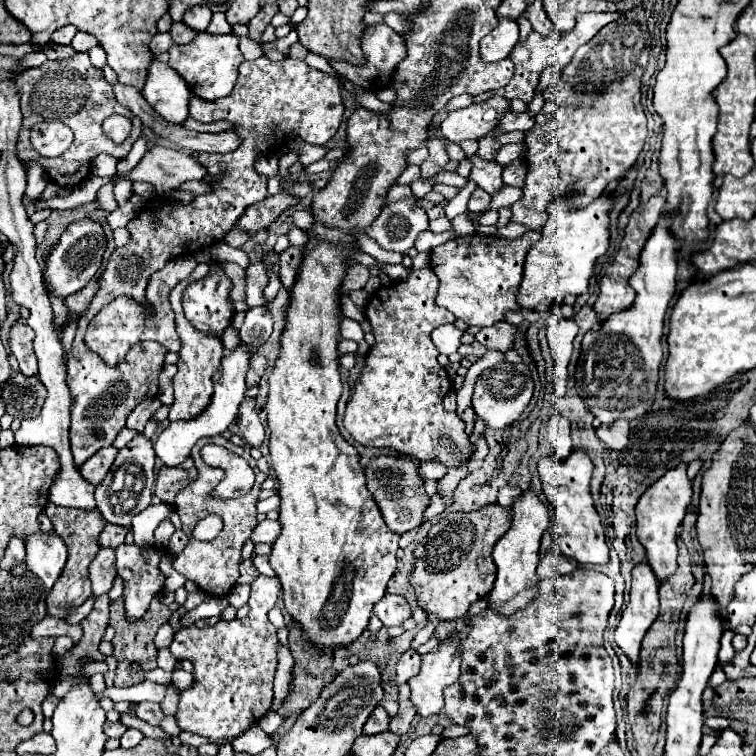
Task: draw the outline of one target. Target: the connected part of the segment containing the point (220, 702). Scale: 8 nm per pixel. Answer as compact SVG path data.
M257 576L251 584L251 610L243 620L221 620L209 628L191 626L175 634L169 646L171 654L177 660L189 660L193 664L193 686L181 692L175 714L181 730L207 736L213 744L221 746L235 740L269 712L277 666L277 628L267 620L267 612L275 606L279 592L281 582L277 576Z

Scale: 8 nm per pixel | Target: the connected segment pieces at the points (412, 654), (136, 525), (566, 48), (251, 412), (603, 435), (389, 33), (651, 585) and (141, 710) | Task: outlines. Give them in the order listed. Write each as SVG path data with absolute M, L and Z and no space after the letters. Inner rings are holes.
M409 648L405 654L401 654L399 656L399 662L397 662L397 676L395 676L397 686L403 686L413 676L417 676L419 666L421 666L421 656L417 654L417 650L411 650Z
M159 502L159 504L149 504L143 512L133 516L131 530L133 530L133 536L135 536L135 544L141 550L149 550L149 548L155 546L153 532L163 520L167 520L171 516L171 512L173 512L173 506Z
M589 12L589 14L581 14L577 16L577 24L573 30L569 30L567 34L563 34L563 38L557 42L553 40L551 36L541 36L539 32L531 32L527 36L527 40L523 42L517 42L513 52L509 54L509 60L515 64L515 76L511 78L511 82L505 86L505 88L499 88L497 92L489 92L489 94L483 94L483 96L477 96L475 102L479 100L485 100L489 96L501 96L501 98L507 98L507 100L513 100L513 98L521 98L523 102L531 102L533 96L535 96L535 88L537 88L537 78L541 74L543 68L547 66L567 66L571 62L571 56L575 54L575 50L583 44L587 44L589 40L607 24L619 20L621 16L625 16L625 12Z
M245 398L241 402L239 416L237 416L237 428L249 446L259 448L263 444L265 430L263 430L259 416L257 416L257 410L255 410L255 398Z
M615 420L611 426L599 426L595 428L595 434L599 440L603 440L611 450L623 450L627 446L629 436L629 422L627 420Z
M375 24L375 26L369 26L365 28L365 32L361 34L361 50L363 50L363 56L365 56L365 62L359 64L359 66L353 66L349 62L341 62L341 60L331 60L331 68L347 78L349 82L365 88L365 90L381 90L385 88L389 82L391 82L391 74L395 70L395 66L407 56L407 48L405 48L405 40L403 36L399 36L393 28L389 28L387 24Z
M635 564L631 574L631 600L621 614L621 626L615 630L615 644L633 662L639 662L641 640L659 614L659 580L653 576L649 564Z
M141 702L137 704L136 716L152 726L158 726L164 718L160 705L153 702Z

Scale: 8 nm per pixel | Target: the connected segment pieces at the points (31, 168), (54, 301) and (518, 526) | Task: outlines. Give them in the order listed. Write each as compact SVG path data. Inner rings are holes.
M29 162L29 164L25 164L25 168L27 168L27 190L25 190L25 194L29 198L37 200L41 196L41 192L45 190L45 186L47 186L49 180L45 176L45 170L39 164Z
M51 298L51 306L53 306L53 312L55 312L55 328L59 330L59 326L63 324L63 320L65 320L65 316L67 316L67 308L65 308L65 304L63 304L63 300L61 298Z
M525 490L513 502L513 522L511 528L501 536L493 548L493 560L497 566L497 580L493 590L489 592L487 600L495 606L501 614L509 616L521 608L525 608L537 596L537 574L535 568L539 564L539 542L541 536L551 528L551 514L549 508L539 500L533 490Z

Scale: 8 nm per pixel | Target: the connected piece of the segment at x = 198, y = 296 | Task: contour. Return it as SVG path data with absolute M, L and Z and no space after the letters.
M211 264L209 276L191 282L183 294L185 318L203 332L223 334L233 318L233 306L229 304L231 280Z

